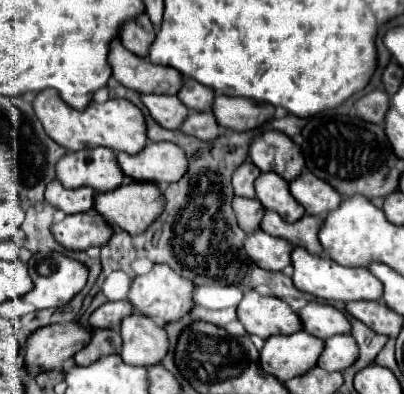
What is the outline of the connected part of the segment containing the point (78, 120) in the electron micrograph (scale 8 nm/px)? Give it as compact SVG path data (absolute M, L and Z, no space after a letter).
M44 90L36 96L34 100L34 112L38 116L38 120L42 122L46 134L50 134L50 138L54 138L54 142L58 142L60 146L64 146L66 150L84 150L84 148L98 148L98 146L106 146L114 152L126 152L126 154L138 154L146 144L148 144L148 136L146 136L146 120L140 108L136 108L132 102L128 100L108 100L104 104L92 102L84 112L70 108L56 90Z

